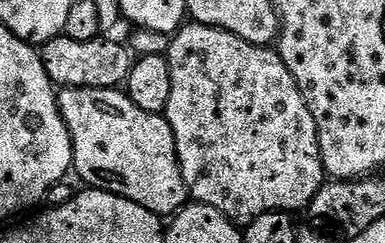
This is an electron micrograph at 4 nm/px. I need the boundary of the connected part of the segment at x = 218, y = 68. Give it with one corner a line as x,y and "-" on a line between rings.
195,21
185,22
184,26
171,36
171,43
166,54
170,65
170,101
166,105
163,114
166,116
170,129
176,138
176,156
180,159
180,172
184,183
188,187
188,194
197,203
205,203
214,209
218,209
237,225
247,225
253,219
262,217
266,213
283,211
285,213
300,213
310,206
320,188
325,186
326,172
324,162
320,156
320,142
318,141
318,129
290,69
281,63
279,54
267,46
242,41
229,31
223,31
210,25
202,25

